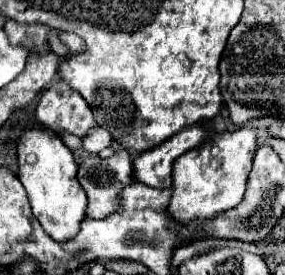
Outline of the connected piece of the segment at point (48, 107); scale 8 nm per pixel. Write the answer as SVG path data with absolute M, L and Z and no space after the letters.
M56 79L50 89L46 89L36 107L36 121L52 131L68 131L72 135L86 135L90 127L96 127L92 111L84 97L62 79Z

